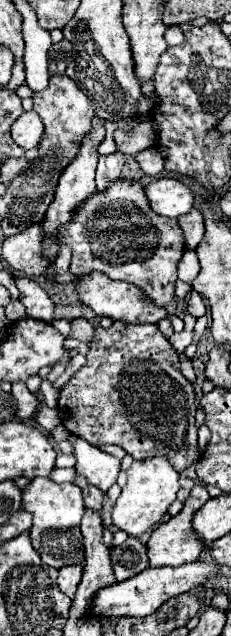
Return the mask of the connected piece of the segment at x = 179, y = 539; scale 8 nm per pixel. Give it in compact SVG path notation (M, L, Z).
M196 484L190 492L190 498L184 502L184 508L178 516L170 518L168 522L160 524L150 540L148 540L148 558L150 558L150 566L182 566L182 564L188 564L188 562L196 562L200 558L200 552L204 550L204 542L196 536L194 528L192 528L192 516L198 508L204 506L204 502L210 498L206 486L202 484Z

